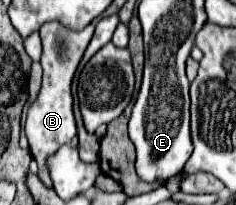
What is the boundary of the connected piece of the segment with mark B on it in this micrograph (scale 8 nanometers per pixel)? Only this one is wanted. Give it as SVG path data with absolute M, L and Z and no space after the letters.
M45 23L41 33L43 53L41 53L41 65L43 65L43 83L41 91L35 99L35 103L27 111L25 121L25 135L29 141L29 149L35 157L35 161L45 169L43 157L55 153L61 145L69 143L75 135L75 119L73 119L73 99L71 99L71 79L77 71L77 65L83 57L83 51L87 43L91 41L91 35L95 31L95 23L89 23L83 31L67 31L65 27L59 27L59 23Z

